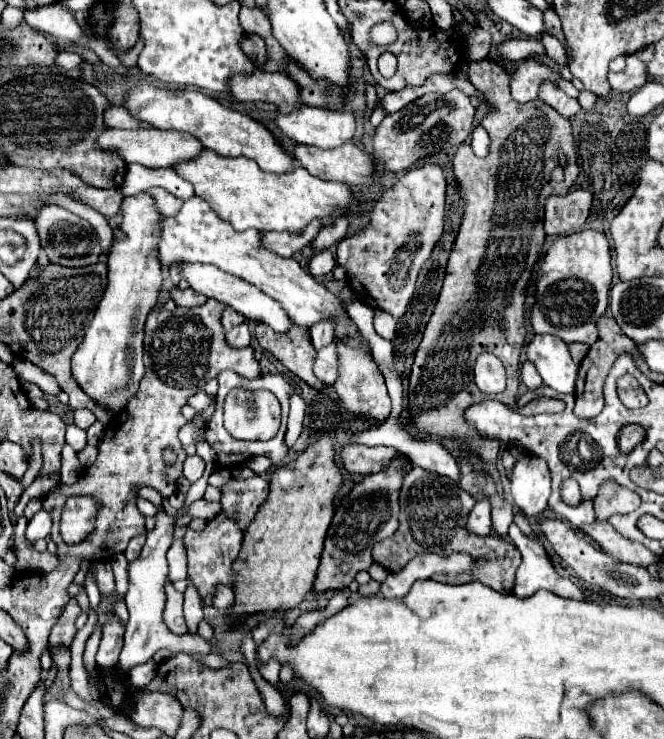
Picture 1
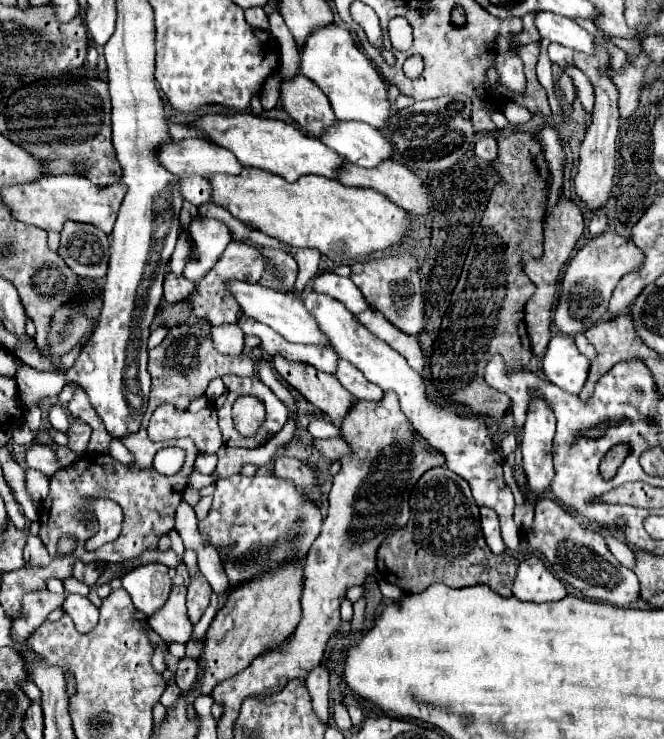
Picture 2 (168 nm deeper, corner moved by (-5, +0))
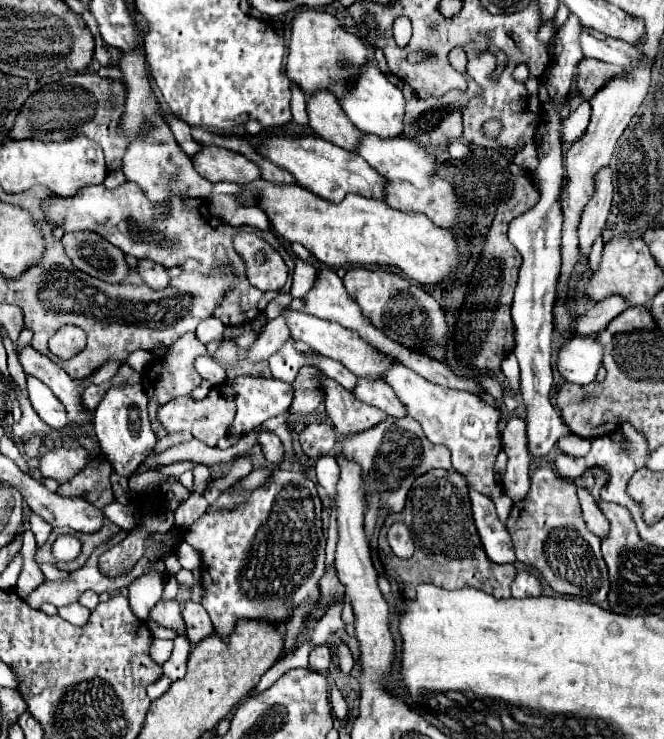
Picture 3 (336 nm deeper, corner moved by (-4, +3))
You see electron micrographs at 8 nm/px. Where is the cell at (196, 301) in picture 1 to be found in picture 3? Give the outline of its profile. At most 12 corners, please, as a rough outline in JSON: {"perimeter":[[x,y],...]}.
{"perimeter":[[149,259],[137,261],[141,279],[151,289],[169,285],[167,269]]}

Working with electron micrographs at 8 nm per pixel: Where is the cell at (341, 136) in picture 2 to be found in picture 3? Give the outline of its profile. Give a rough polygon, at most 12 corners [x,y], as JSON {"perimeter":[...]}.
{"perimeter":[[365,135],[357,151],[387,179],[427,187],[435,157],[419,143]]}

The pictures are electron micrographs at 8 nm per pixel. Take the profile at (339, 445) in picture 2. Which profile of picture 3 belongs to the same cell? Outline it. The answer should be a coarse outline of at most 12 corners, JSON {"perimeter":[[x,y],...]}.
{"perimeter":[[309,423],[299,433],[303,453],[331,453],[337,441],[327,423]]}

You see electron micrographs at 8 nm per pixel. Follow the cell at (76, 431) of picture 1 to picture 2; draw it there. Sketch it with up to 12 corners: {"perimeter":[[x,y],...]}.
{"perimeter":[[60,404],[50,408],[52,428],[68,432],[68,416]]}

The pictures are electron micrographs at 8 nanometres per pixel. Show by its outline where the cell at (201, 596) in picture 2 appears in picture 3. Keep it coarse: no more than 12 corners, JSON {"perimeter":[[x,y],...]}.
{"perimeter":[[187,601],[183,621],[195,647],[213,635],[211,619],[203,605]]}

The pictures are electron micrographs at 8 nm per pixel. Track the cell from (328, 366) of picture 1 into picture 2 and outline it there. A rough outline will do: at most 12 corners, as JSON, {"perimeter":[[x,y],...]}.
{"perimeter":[[338,360],[336,378],[360,400],[380,400],[382,388],[368,382],[348,360]]}

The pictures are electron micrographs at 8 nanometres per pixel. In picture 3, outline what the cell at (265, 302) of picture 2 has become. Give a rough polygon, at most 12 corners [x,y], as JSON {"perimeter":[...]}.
{"perimeter":[[287,311],[293,339],[343,363],[383,379],[395,357],[337,323]]}

